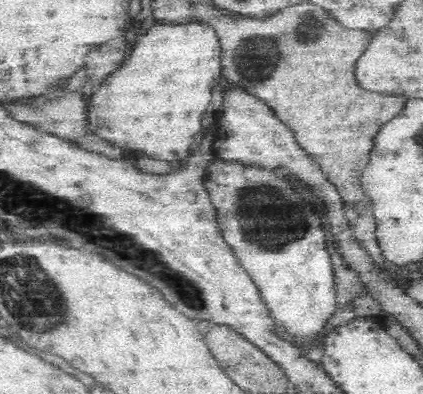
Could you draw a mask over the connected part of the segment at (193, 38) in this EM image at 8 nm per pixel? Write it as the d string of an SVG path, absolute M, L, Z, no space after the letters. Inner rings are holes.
M157 21L157 23L146 31L145 35L139 35L137 37L137 42L128 52L129 57L125 59L125 63L123 63L117 71L109 73L109 75L105 77L105 81L101 83L101 87L99 87L99 89L95 91L95 95L93 95L93 103L90 103L91 113L89 113L90 132L99 135L99 137L105 139L105 141L109 141L111 147L115 147L115 149L123 149L123 151L141 151L141 153L149 157L149 159L167 161L169 164L172 162L184 163L192 154L192 151L189 153L189 149L194 149L195 143L198 141L198 139L195 139L195 135L197 135L198 138L204 130L201 123L203 123L203 113L205 113L207 105L211 103L211 87L213 87L215 73L222 71L220 62L220 41L214 27L206 23L175 24Z

